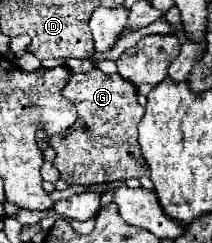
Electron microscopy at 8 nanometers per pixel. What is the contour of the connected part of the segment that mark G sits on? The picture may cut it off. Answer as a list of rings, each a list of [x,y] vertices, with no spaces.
[[[100,69],[84,75],[72,75],[64,87],[64,97],[76,105],[78,119],[65,135],[54,135],[50,144],[56,151],[54,165],[70,185],[108,185],[128,177],[140,179],[142,187],[152,189],[148,167],[140,155],[138,123],[144,107],[136,101],[136,87],[118,73],[108,77]]]

